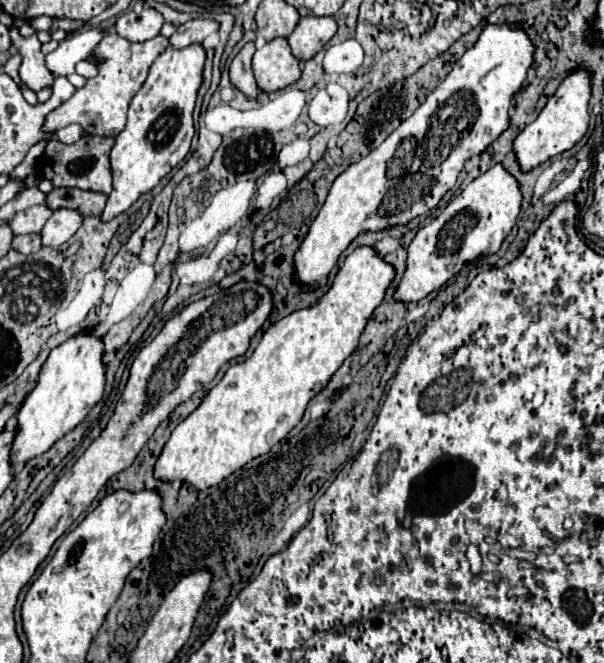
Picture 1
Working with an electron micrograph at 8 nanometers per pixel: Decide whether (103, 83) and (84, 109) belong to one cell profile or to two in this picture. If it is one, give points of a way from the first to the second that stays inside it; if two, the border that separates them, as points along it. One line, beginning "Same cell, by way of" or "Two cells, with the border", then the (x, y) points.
Same cell, by way of (103, 102)

